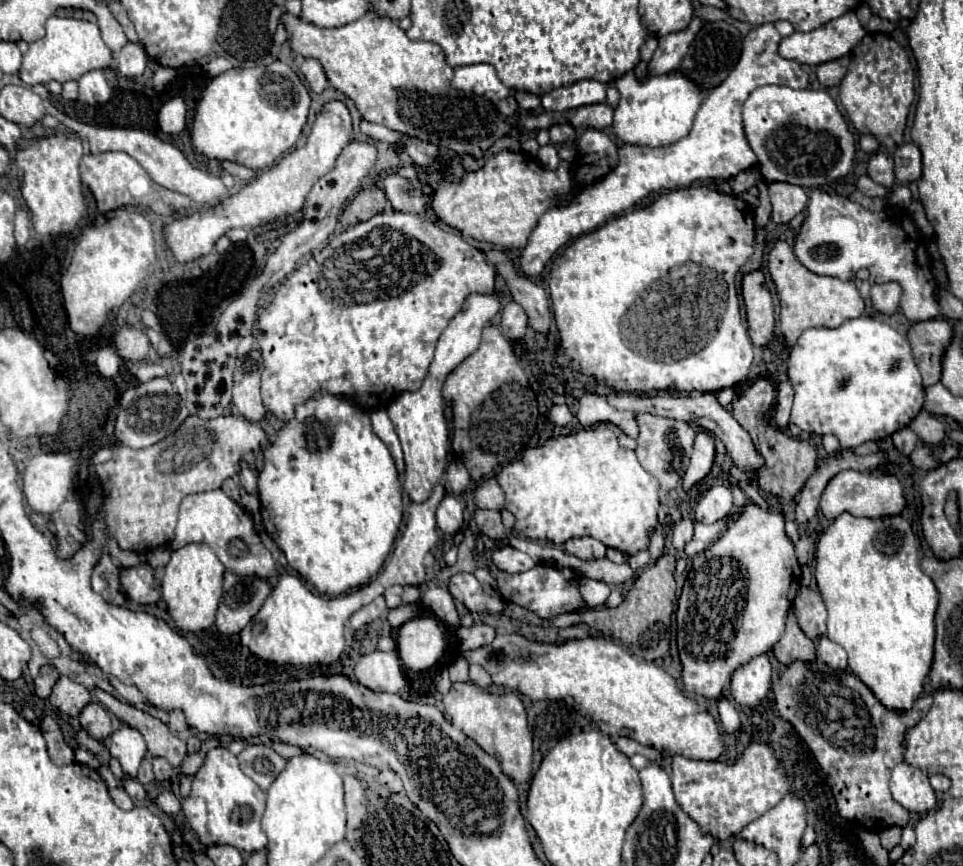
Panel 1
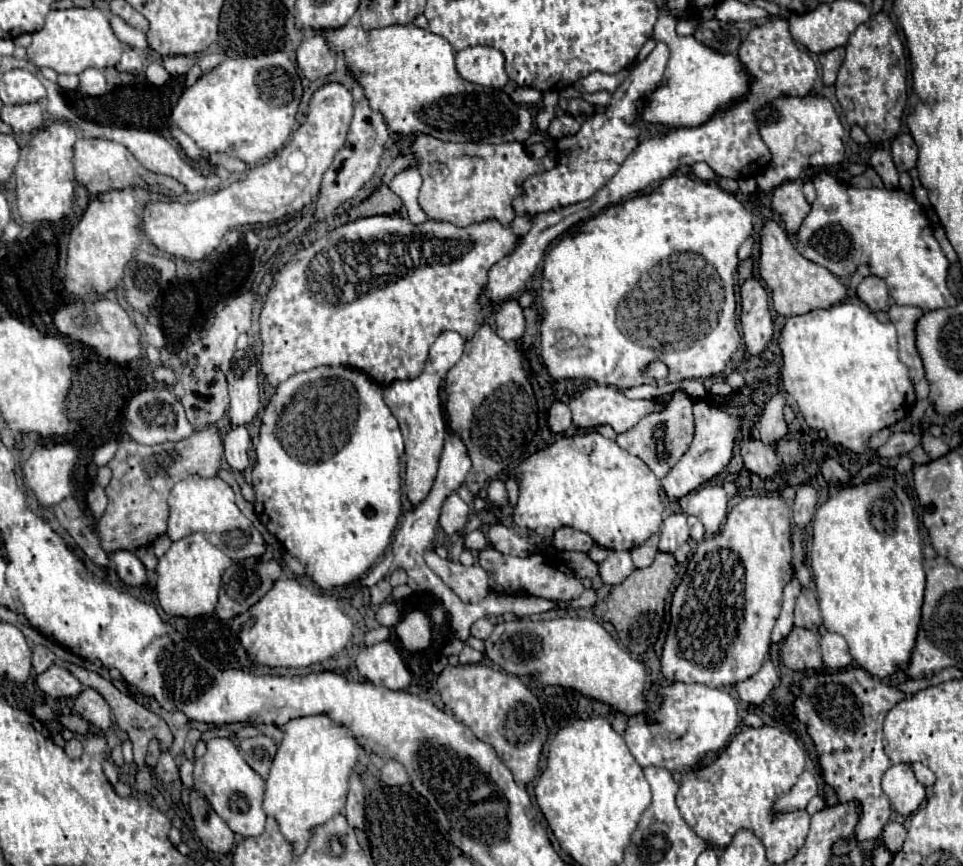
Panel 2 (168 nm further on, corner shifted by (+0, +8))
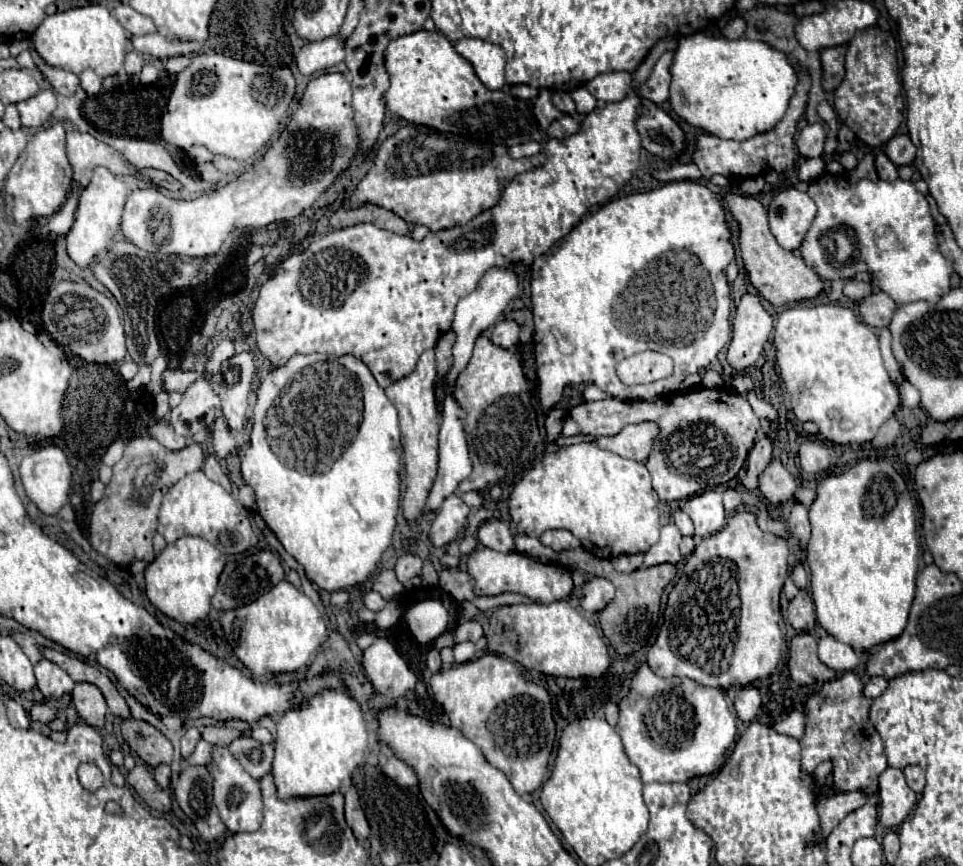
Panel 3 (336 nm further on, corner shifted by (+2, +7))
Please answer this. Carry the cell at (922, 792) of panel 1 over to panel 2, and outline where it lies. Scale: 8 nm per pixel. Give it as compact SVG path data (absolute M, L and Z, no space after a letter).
M894 764L882 776L882 790L888 796L894 812L910 816L926 798L926 788L916 780L910 764Z

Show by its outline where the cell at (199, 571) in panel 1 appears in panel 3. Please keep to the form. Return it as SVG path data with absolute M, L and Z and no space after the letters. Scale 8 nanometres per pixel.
M188 535L168 543L164 551L146 567L146 595L150 603L170 619L180 623L196 623L210 613L210 599L216 591L218 577L226 565L226 557L202 537Z

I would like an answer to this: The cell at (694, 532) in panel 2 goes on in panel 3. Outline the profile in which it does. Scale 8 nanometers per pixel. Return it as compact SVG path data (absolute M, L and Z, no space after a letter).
M676 511L674 513L674 523L678 525L678 529L682 531L682 535L694 535L694 525L690 521L690 517L684 513L684 511Z

